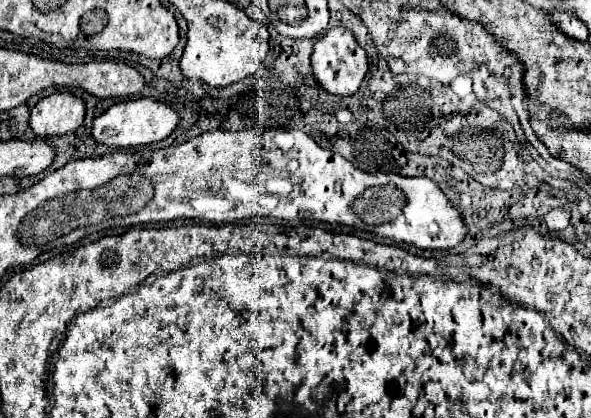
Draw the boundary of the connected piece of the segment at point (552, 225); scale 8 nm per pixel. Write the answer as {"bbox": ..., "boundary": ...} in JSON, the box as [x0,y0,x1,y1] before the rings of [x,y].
{"bbox":[544,209,570,235],"boundary":[[[554,209],[554,211],[550,211],[550,213],[544,217],[544,223],[546,223],[546,227],[548,227],[550,233],[558,235],[560,231],[564,231],[564,229],[570,225],[570,213],[568,213],[568,211]]]}

